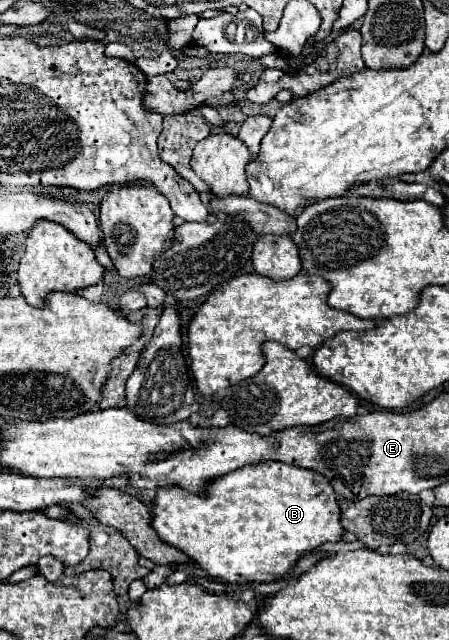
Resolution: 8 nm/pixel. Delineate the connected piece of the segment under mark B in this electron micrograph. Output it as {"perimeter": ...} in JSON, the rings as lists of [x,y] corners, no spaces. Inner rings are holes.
{"perimeter":[[[263,461],[261,465],[245,465],[243,469],[235,469],[235,473],[227,473],[227,477],[219,477],[219,481],[211,481],[211,489],[207,489],[203,497],[187,493],[187,489],[179,489],[179,485],[157,489],[151,503],[151,525],[163,543],[189,555],[211,577],[221,577],[221,581],[227,583],[265,583],[283,579],[295,565],[299,553],[341,539],[345,531],[339,523],[341,509],[335,497],[327,477],[319,477],[319,473],[287,463]]]}

